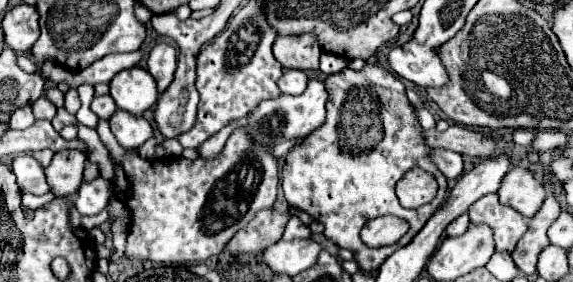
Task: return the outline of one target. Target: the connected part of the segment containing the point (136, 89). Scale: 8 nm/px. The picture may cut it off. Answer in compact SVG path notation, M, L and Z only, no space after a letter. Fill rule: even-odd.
M130 67L114 75L114 79L110 81L110 97L114 99L118 109L132 115L142 115L156 103L158 91L152 75L146 69Z

